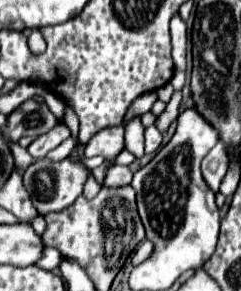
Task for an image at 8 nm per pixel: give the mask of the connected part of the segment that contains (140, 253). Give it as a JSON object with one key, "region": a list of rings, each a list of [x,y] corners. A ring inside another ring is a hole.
{"region":[[[146,239],[146,241],[142,241],[142,243],[132,251],[132,255],[130,255],[132,265],[136,267],[136,265],[138,265],[138,263],[142,263],[150,253],[152,253],[152,243]]]}

